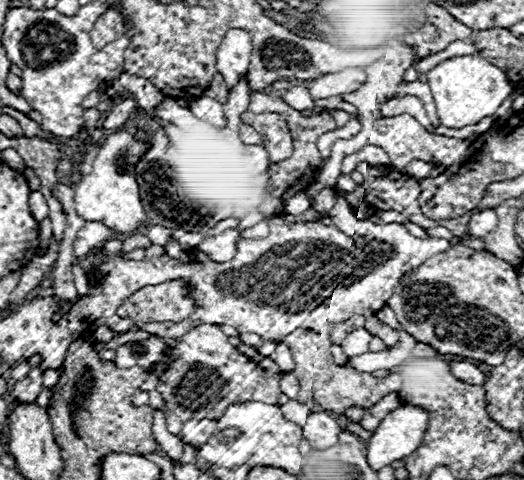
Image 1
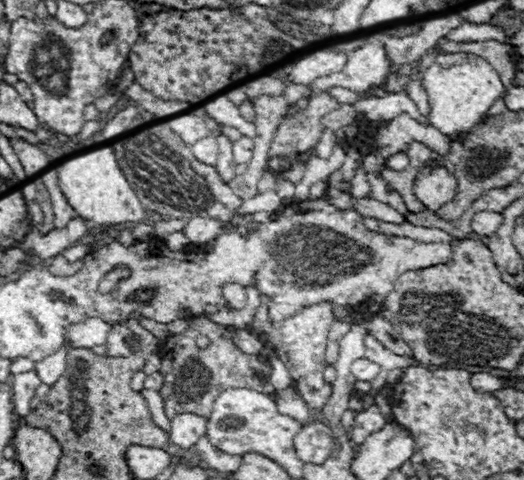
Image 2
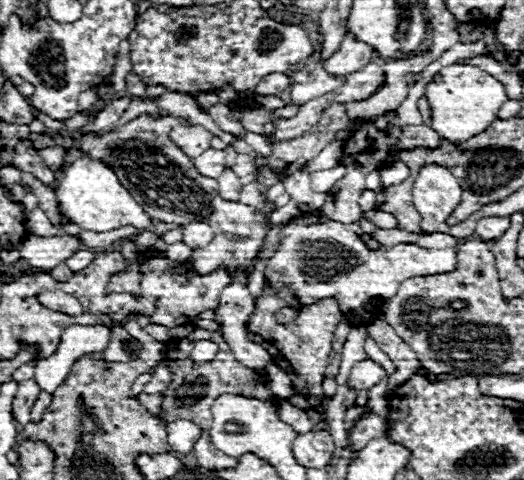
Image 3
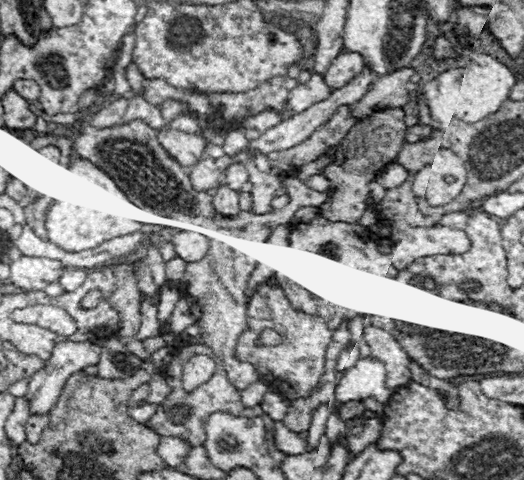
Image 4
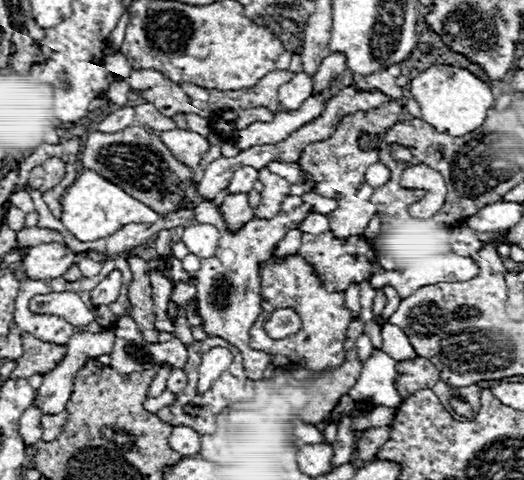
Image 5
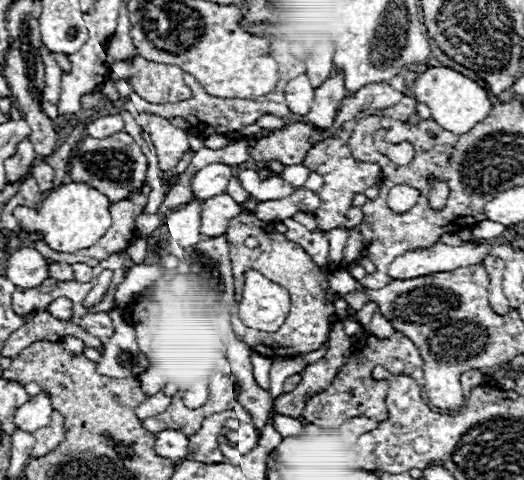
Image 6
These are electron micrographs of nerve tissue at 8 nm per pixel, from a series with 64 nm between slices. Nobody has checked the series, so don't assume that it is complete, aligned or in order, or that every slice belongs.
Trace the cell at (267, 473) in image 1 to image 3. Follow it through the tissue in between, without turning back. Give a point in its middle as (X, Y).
(253, 475)

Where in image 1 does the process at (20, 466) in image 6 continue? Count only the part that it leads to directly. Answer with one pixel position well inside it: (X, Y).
(27, 391)

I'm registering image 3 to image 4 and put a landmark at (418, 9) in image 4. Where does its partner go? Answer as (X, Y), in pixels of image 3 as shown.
(418, 6)

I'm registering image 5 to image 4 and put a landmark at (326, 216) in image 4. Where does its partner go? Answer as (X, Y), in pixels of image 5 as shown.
(335, 224)

